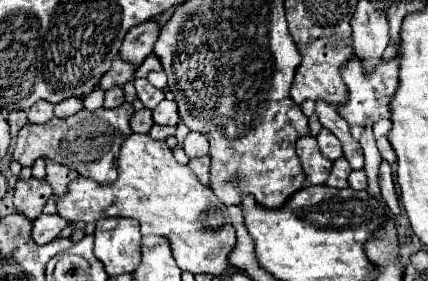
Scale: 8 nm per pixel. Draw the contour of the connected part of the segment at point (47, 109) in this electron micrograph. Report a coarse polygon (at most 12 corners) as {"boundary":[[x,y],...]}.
{"boundary":[[37,101],[27,111],[29,123],[45,123],[53,117],[53,105]]}

